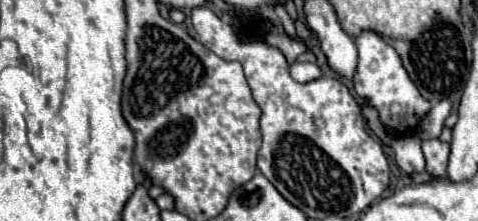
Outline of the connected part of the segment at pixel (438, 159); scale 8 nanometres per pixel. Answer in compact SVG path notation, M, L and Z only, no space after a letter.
M426 140L426 142L422 142L422 152L426 158L426 172L432 178L444 178L450 146L440 140Z

